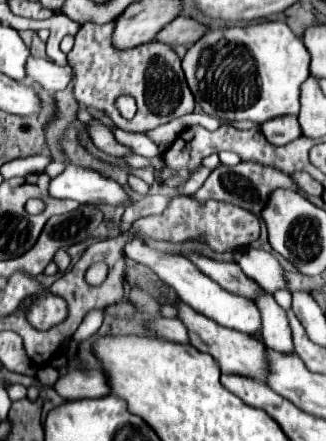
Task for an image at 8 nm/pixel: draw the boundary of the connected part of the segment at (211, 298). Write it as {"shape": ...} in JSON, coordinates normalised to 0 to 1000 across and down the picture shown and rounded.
{"shape":[[[426,537],[414,542],[396,542],[383,551],[383,578],[445,605],[457,605],[500,642],[512,642],[518,651],[537,655],[537,664],[549,669],[549,678],[561,687],[574,687],[580,696],[592,696],[598,705],[647,719],[653,728],[690,737],[690,741],[709,741],[709,746],[727,746],[727,751],[745,751],[758,760],[770,755],[788,755],[801,746],[801,719],[794,719],[794,701],[788,692],[770,683],[770,678],[752,678],[752,673],[733,673],[721,664],[702,664],[690,660],[684,651],[672,651],[660,637],[647,637],[635,624],[623,624],[586,592],[574,592],[567,583],[555,578],[518,578],[506,569],[488,569],[488,565],[463,565],[451,551],[439,551]]]}

